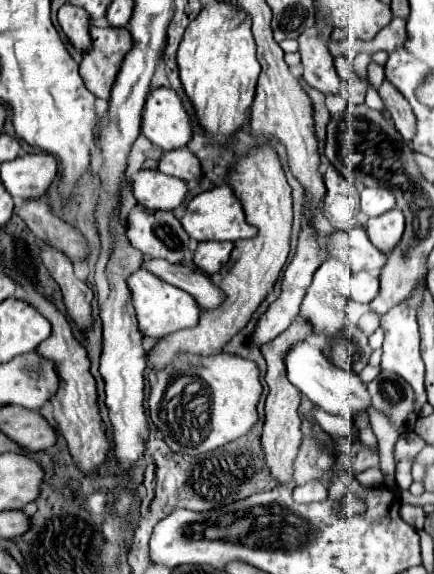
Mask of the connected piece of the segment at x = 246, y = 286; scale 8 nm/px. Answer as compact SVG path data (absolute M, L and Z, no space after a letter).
M258 147L258 149L252 149L250 155L242 157L236 167L230 171L228 175L230 179L230 185L232 189L236 191L236 197L240 199L242 207L244 207L244 213L246 213L246 219L248 219L248 225L256 227L258 229L258 235L252 237L252 239L244 239L244 241L236 241L234 243L234 251L232 251L232 257L230 261L220 269L220 273L214 275L214 283L224 291L226 299L220 307L216 309L202 309L200 313L200 321L196 327L192 329L182 329L182 331L176 331L176 333L170 333L166 337L160 337L156 341L156 345L148 351L146 355L146 361L148 361L148 367L152 367L152 371L160 371L164 367L168 367L178 355L200 355L200 357L210 357L210 355L216 355L222 351L222 347L240 331L246 327L246 323L250 321L252 313L260 307L260 303L266 299L268 291L274 287L288 255L290 255L290 231L292 231L292 195L290 195L290 185L286 183L286 177L284 177L284 171L282 171L282 165L278 161L278 155L270 149L270 147Z

